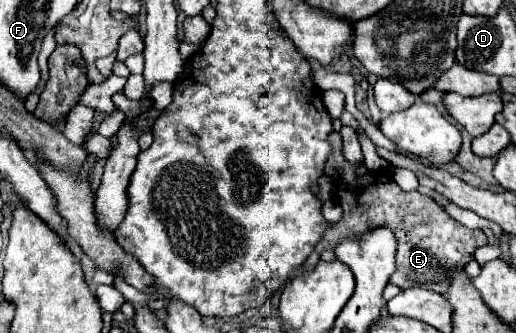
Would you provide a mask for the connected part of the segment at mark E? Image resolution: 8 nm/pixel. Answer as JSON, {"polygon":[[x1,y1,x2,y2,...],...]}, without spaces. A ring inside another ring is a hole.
{"polygon":[[331,131,329,141,331,157,327,157,325,173,335,185,337,201,343,207,343,217,339,223,333,223,331,229,327,229,323,241,315,247,315,251,321,253,325,249,335,249,343,235,355,227,359,229,371,225,389,225,395,231,399,243,395,273,391,275,389,283,397,285,399,289,423,287,445,295,453,271,463,269,473,259,473,251,481,245,487,245,485,233,481,229,469,229,453,221,431,197,421,195,419,191,405,193,387,173,367,173,359,177,357,163,349,163,341,157,341,137,337,131]]}

